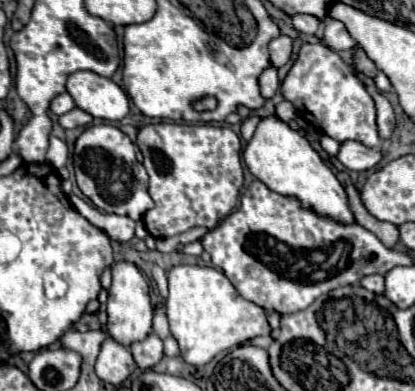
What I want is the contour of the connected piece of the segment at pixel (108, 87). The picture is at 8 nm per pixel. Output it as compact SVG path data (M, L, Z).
M76 71L68 77L66 89L74 97L76 107L92 117L120 121L130 113L128 95L112 79L90 71Z

